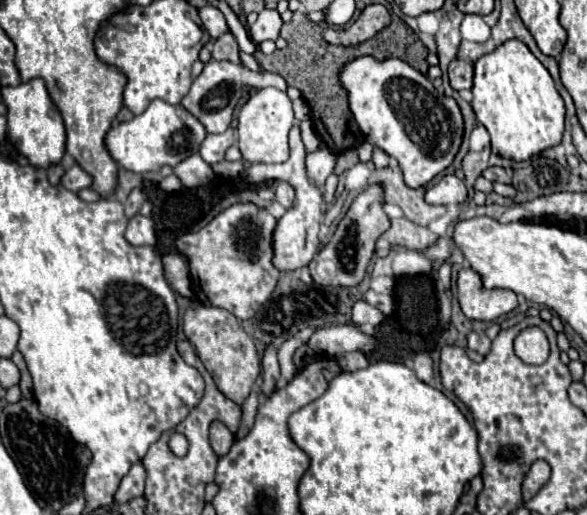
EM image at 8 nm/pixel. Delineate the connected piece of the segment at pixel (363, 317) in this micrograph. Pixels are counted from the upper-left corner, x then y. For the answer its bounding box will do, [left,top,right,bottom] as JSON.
[353,299,383,325]

